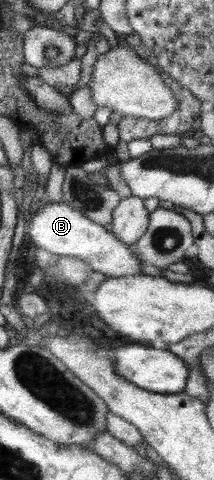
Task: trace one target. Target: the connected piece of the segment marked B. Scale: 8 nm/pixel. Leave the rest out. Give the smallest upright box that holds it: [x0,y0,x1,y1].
[26,201,143,277]

